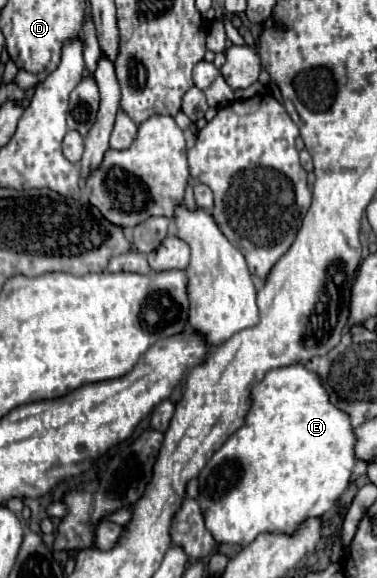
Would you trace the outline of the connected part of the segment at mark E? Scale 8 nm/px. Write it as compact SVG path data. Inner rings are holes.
M302 363L268 371L262 383L252 391L252 407L246 415L246 423L210 457L198 477L198 503L204 511L206 529L218 543L246 547L260 533L290 533L304 519L326 515L350 485L358 461L354 445L356 433L350 425L350 417L330 403L318 373L308 371Z

